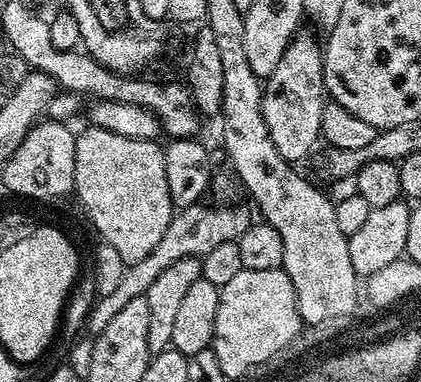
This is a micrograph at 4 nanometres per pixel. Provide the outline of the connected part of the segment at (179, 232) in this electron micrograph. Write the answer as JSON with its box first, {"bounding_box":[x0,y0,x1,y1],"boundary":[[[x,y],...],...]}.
{"bounding_box":[87,202,253,335],"boundary":[[[200,202],[191,205],[186,209],[176,211],[163,232],[163,237],[152,252],[148,253],[143,260],[130,263],[124,272],[123,279],[119,282],[114,292],[105,297],[100,297],[97,304],[92,308],[87,324],[92,335],[97,335],[103,331],[112,317],[120,309],[125,308],[131,300],[144,297],[144,294],[151,286],[152,281],[159,276],[159,272],[165,271],[175,262],[175,260],[187,257],[204,257],[207,252],[211,252],[216,245],[227,242],[234,242],[241,238],[243,232],[253,223],[253,216],[250,216],[247,209],[241,206],[229,206],[231,204],[217,204],[215,208],[205,206],[206,203]]]}

